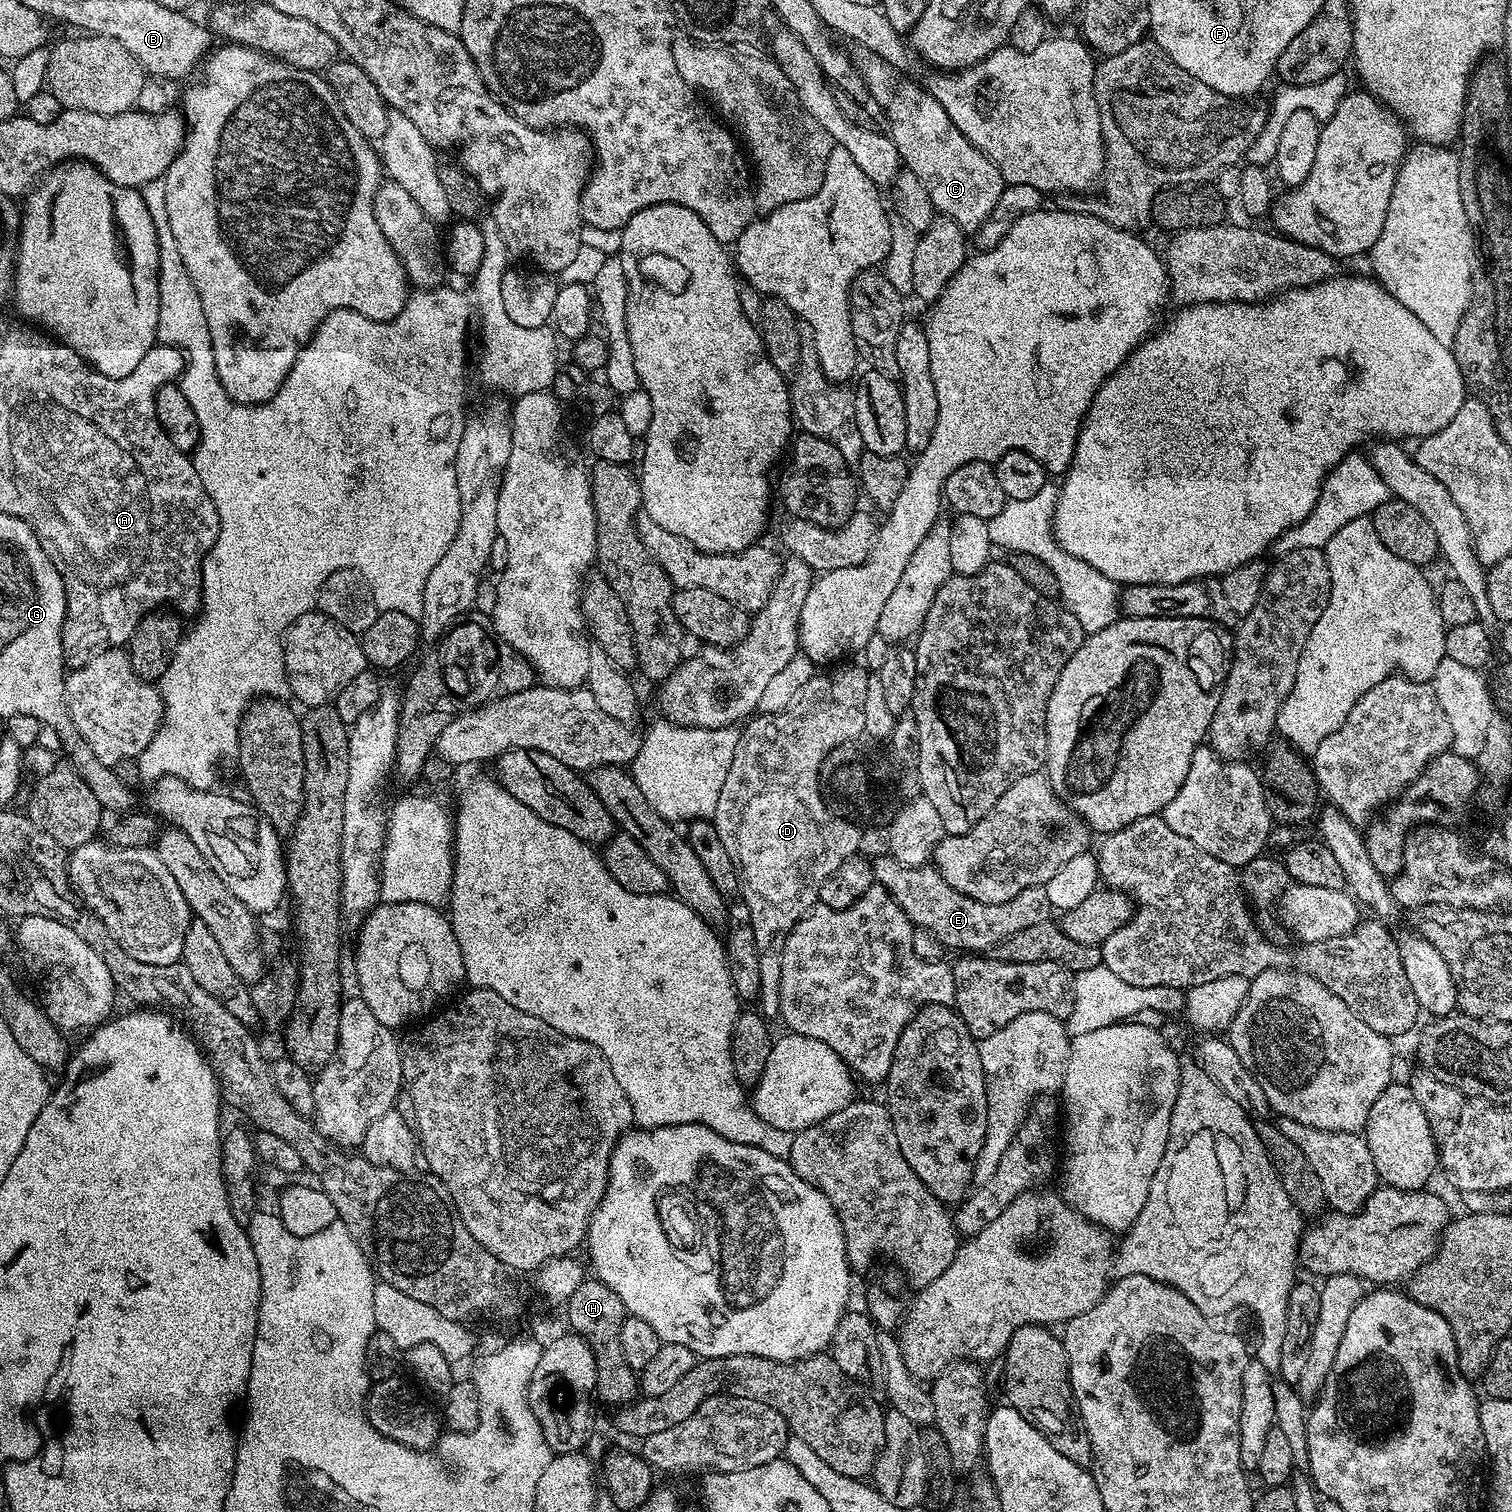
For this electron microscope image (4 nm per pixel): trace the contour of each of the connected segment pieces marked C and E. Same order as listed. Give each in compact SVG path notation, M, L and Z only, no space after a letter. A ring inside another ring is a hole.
M867 50L861 51L859 54L861 56L855 57L856 69L862 74L867 91L880 96L889 118L892 119L890 135L898 150L903 167L912 171L921 180L933 209L939 215L947 216L963 230L975 230L994 210L994 206L998 206L998 198L1002 198L1002 190L1006 187L998 166L986 153L974 147L964 137L962 130L958 130L958 126L954 126L954 122L950 122L950 114L946 114L946 110L942 110L940 103L932 97L931 91L924 89L923 92L922 89L914 88L910 84L904 84L901 88L888 88L892 84L893 65L885 62L878 54Z
M921 866L918 872L900 872L900 876L884 868L884 872L880 872L874 880L885 888L896 888L896 892L900 892L900 884L904 884L900 900L904 900L904 913L912 919L913 925L927 929L945 949L961 948L959 951L964 954L987 953L1018 930L1033 926L1034 923L1042 923L1050 916L1047 890L1044 886L1022 890L1006 902L983 904L954 890L954 886L950 886L946 878L942 878L932 866Z

